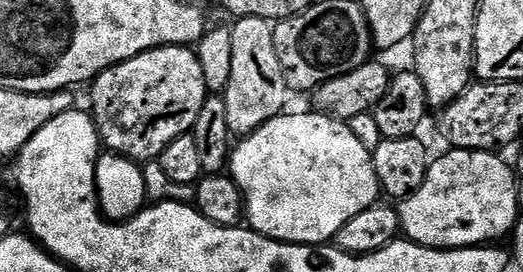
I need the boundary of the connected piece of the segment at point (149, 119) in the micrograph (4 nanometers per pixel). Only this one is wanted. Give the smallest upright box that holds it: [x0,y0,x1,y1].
[89,45,208,163]

